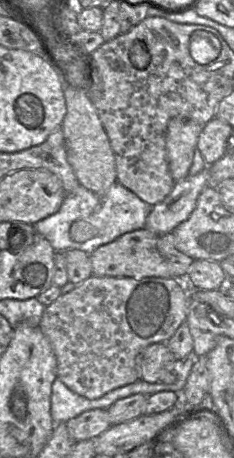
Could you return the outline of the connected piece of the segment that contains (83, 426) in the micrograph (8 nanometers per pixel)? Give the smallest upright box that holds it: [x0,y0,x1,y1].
[66,409,111,442]

